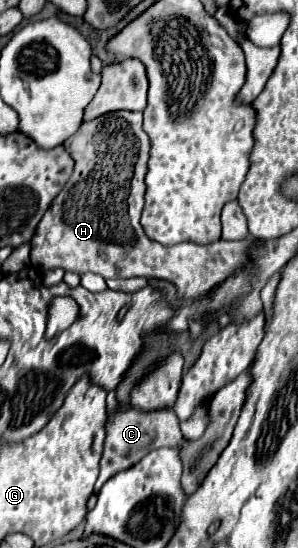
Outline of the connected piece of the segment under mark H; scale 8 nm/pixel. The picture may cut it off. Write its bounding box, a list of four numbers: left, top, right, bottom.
[31,110,249,300]

